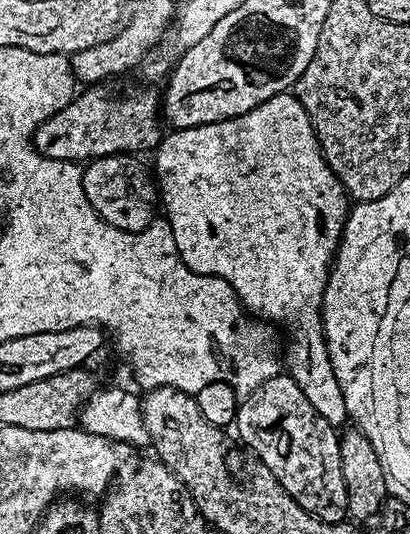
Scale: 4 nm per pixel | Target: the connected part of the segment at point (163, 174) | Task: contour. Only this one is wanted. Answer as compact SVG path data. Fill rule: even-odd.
M285 93L275 95L262 105L250 109L250 113L242 113L238 117L230 117L226 121L218 121L210 125L198 125L181 131L173 130L161 138L160 146L155 148L156 167L154 166L154 178L158 184L158 199L162 204L163 218L167 219L170 229L174 233L174 245L180 254L180 260L191 271L199 275L213 275L222 281L226 281L234 289L234 293L240 298L240 305L249 316L255 317L269 325L275 325L281 332L288 334L288 348L283 348L282 363L287 374L306 393L306 401L314 405L314 409L330 425L337 429L344 419L345 398L342 397L342 389L334 377L334 369L330 365L330 353L328 343L324 339L324 290L328 284L328 272L332 269L332 260L336 258L336 248L340 245L340 235L344 232L344 223L348 219L350 199L344 190L344 186L338 182L330 165L324 160L320 146L316 140L314 129L308 120L308 114L303 105L296 100L295 94Z

